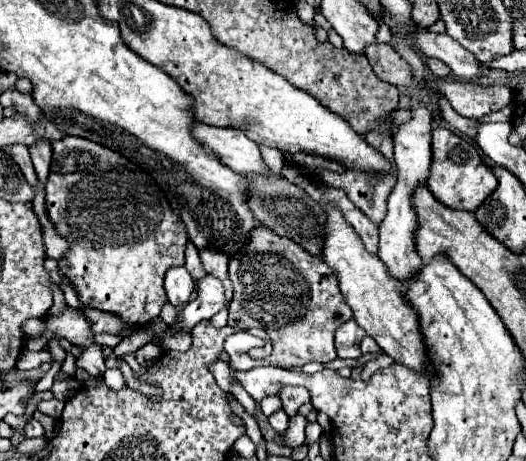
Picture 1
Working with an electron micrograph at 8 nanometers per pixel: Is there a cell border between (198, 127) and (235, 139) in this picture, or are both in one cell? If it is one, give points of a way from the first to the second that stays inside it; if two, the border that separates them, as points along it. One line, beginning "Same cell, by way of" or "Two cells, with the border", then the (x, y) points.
Same cell, by way of (228, 147)

